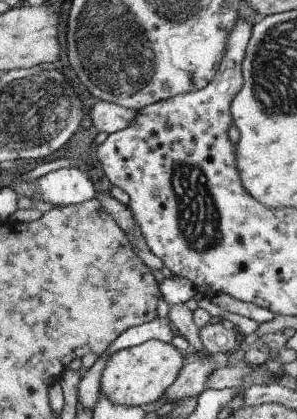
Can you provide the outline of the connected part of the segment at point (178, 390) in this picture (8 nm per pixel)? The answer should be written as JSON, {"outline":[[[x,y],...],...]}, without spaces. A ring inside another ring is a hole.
{"outline":[[[203,354],[200,359],[192,361],[192,363],[185,362],[184,367],[180,369],[180,375],[176,377],[176,381],[170,385],[170,389],[166,391],[168,399],[175,402],[179,399],[196,399],[204,390],[206,390],[206,381],[209,375],[218,368],[214,363],[211,355]]]}

